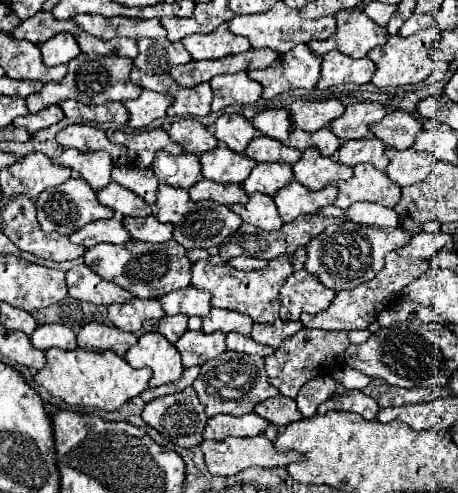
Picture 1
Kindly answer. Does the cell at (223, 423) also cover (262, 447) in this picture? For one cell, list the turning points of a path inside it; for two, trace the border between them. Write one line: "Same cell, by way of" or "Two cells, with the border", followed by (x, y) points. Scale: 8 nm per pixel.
Two cells, with the border (203, 439), (222, 441), (229, 437), (245, 438), (250, 436), (257, 436), (258, 434), (264, 433)

